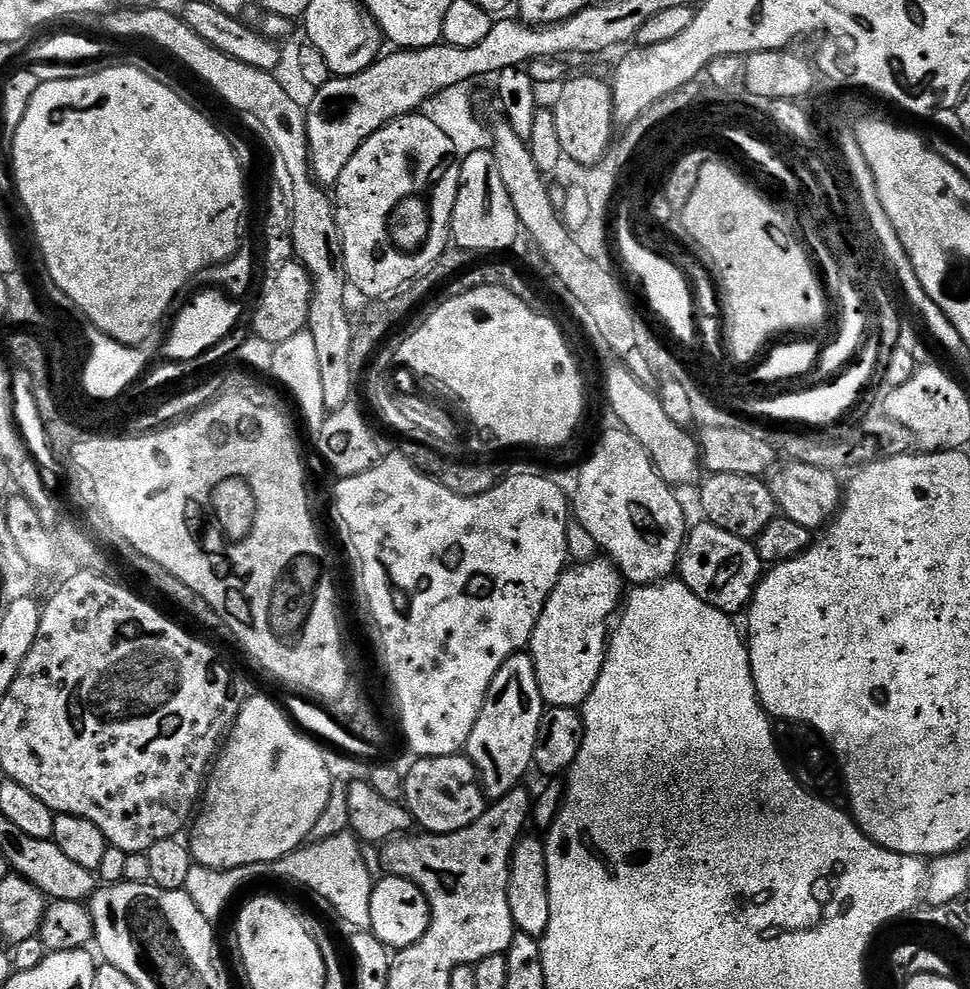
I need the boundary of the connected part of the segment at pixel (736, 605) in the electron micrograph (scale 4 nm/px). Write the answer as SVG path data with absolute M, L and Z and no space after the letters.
M700 522L696 529L687 533L684 550L680 553L679 579L702 602L729 614L743 613L752 602L756 587L766 565L756 552L753 541L738 538L730 530L722 530L707 522Z

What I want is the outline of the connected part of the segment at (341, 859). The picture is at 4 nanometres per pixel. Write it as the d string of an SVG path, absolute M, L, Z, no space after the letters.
M345 830L317 844L312 843L305 843L289 856L276 861L271 865L270 872L276 876L285 876L296 884L305 884L310 891L317 892L346 923L353 924L353 929L370 929L370 898L374 875L364 861L365 849L361 841L351 831Z

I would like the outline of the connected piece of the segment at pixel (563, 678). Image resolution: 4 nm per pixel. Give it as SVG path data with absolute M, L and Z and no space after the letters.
M608 558L573 563L560 575L538 618L538 626L534 626L530 645L538 686L548 708L579 709L590 690L594 690L594 682L598 682L598 674L602 674L604 656L608 653L610 625L625 592L626 581Z

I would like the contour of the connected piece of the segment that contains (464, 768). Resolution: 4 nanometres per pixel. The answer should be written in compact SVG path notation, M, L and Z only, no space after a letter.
M467 755L430 756L415 761L412 769L407 769L404 778L405 808L417 825L421 824L425 833L437 836L450 834L478 822L486 807L484 789L476 775L476 767Z

